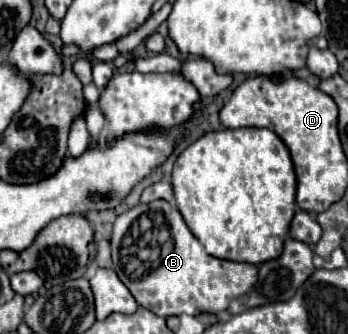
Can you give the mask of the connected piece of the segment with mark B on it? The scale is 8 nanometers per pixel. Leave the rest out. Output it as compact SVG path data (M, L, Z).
M165 200L135 206L113 224L113 268L133 298L157 316L217 314L227 310L233 298L245 296L257 282L257 268L247 262L231 262L209 256L183 222L181 212Z

